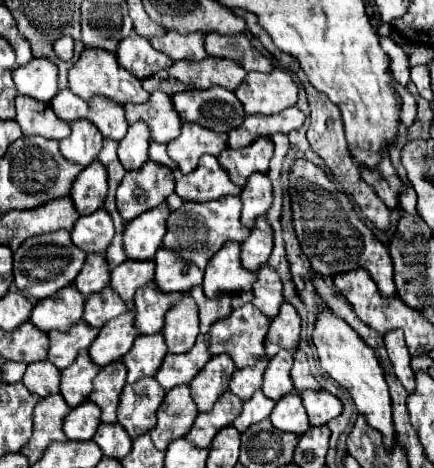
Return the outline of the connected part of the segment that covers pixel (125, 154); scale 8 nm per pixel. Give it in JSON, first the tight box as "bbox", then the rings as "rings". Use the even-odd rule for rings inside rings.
{"bbox":[119,125,149,171],"rings":[[[131,125],[127,135],[119,141],[119,161],[127,171],[139,169],[147,161],[149,133],[147,125]]]}

